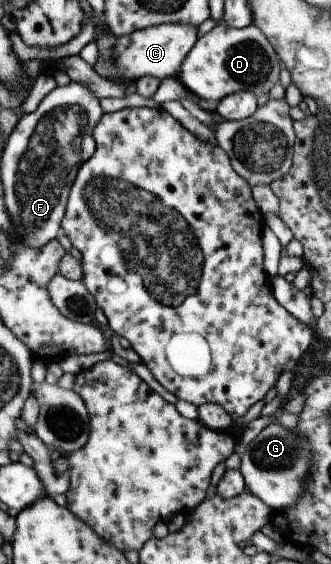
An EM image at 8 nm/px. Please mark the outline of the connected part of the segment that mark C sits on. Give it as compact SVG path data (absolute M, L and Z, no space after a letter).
M172 23L161 26L146 28L135 31L132 35L117 37L116 43L116 63L120 69L120 79L110 79L114 83L124 83L128 87L130 82L136 85L139 78L152 75L160 81L178 76L186 57L194 49L198 37L198 27L196 25L186 25L186 23Z

